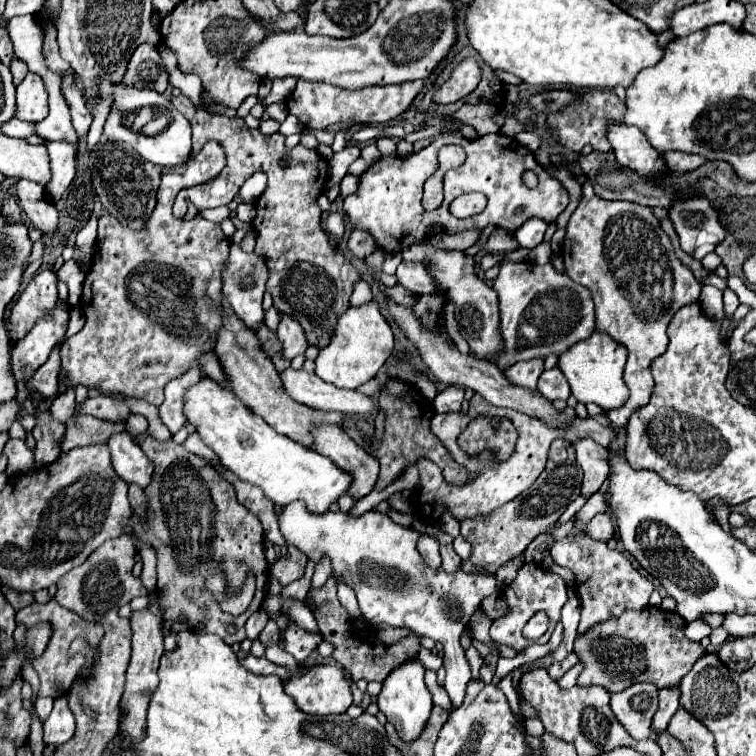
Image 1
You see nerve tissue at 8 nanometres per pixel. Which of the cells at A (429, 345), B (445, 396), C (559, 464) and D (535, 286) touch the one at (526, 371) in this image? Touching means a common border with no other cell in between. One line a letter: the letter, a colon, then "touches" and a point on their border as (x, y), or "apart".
A: touches (517, 384)
B: apart
C: apart
D: touches (514, 363)

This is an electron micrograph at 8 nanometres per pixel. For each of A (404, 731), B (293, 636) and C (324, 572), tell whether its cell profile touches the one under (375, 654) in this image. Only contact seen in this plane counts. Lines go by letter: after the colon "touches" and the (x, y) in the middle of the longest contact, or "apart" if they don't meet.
A: touches (395, 667)
B: touches (321, 633)
C: touches (322, 585)

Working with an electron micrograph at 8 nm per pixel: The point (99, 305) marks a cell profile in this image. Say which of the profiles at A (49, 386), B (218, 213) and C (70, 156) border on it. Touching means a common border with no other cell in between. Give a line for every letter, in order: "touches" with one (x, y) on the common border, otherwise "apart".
A: touches (59, 360)
B: touches (208, 220)
C: apart

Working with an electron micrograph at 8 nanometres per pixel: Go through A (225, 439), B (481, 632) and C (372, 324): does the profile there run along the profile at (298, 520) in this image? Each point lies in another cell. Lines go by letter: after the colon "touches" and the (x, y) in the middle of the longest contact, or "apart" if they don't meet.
A: touches (306, 507)
B: touches (472, 615)
C: apart

